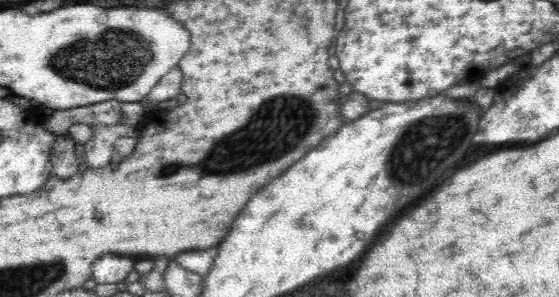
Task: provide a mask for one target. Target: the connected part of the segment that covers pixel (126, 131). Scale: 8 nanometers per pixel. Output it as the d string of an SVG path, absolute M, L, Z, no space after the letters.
M133 124L93 125L93 128L96 136L84 145L88 169L103 169L111 165L112 145L117 138L139 137L139 128Z

